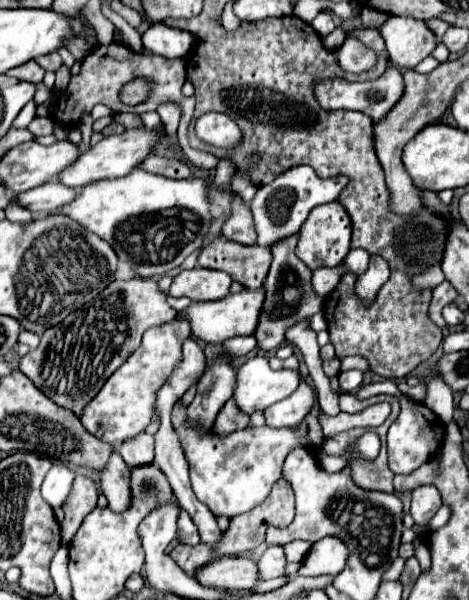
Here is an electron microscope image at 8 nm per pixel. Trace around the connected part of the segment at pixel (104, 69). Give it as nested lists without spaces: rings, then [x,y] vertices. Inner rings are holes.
[[[112,41],[110,45],[94,45],[94,49],[84,57],[80,73],[72,75],[66,91],[58,95],[58,101],[56,101],[56,105],[54,105],[52,113],[50,113],[52,115],[50,119],[62,123],[64,127],[74,127],[74,125],[80,123],[80,117],[84,113],[90,113],[92,107],[98,105],[98,103],[108,105],[116,113],[120,113],[120,111],[148,113],[148,111],[156,111],[162,103],[176,103],[182,109],[180,127],[178,127],[178,141],[180,141],[180,147],[182,147],[184,155],[198,169],[216,169],[218,159],[214,155],[196,151],[188,143],[186,131],[188,131],[188,125],[190,125],[190,119],[192,119],[192,113],[194,113],[194,97],[184,97],[180,93],[184,81],[186,81],[186,63],[184,63],[184,59],[166,59],[166,57],[160,57],[160,55],[134,53],[124,43],[116,43],[116,41]],[[136,77],[148,77],[148,79],[152,79],[154,87],[152,87],[152,95],[150,95],[150,99],[146,103],[130,107],[130,105],[124,105],[120,101],[118,93],[120,93],[120,89],[122,89],[124,83],[128,83],[128,81],[132,81]]]

